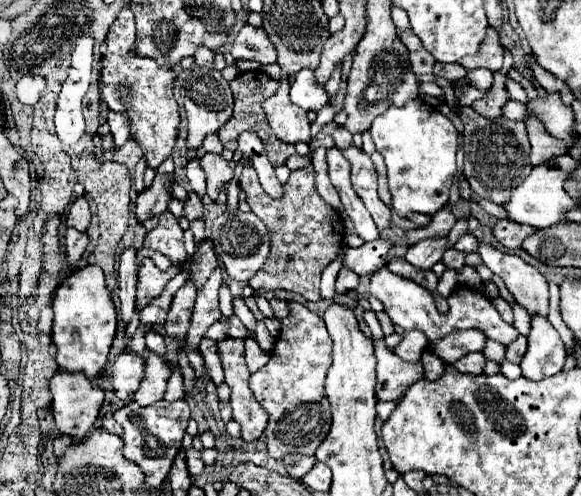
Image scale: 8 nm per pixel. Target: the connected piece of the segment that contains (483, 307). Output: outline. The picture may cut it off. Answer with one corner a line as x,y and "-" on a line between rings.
387,267
375,271
369,279
369,293
373,297
377,297
383,305
385,305
385,311
387,315
391,317
391,321
403,329
419,329
425,333
427,341
429,343
435,343
437,339
443,339
445,335
453,333
453,331
459,331
459,329
483,329
485,335
489,335
491,339
503,343
503,345
509,345
517,339
519,331
513,327
513,325
507,325
499,311
495,309
493,301
487,299
485,295
481,295
477,289
469,287
469,285
459,285
449,297
447,297
447,303
449,303
449,311
447,313
439,313
437,307
435,307
435,301
433,301
433,295
421,287
419,283
411,281
411,279
405,279
401,275
395,275
391,273

